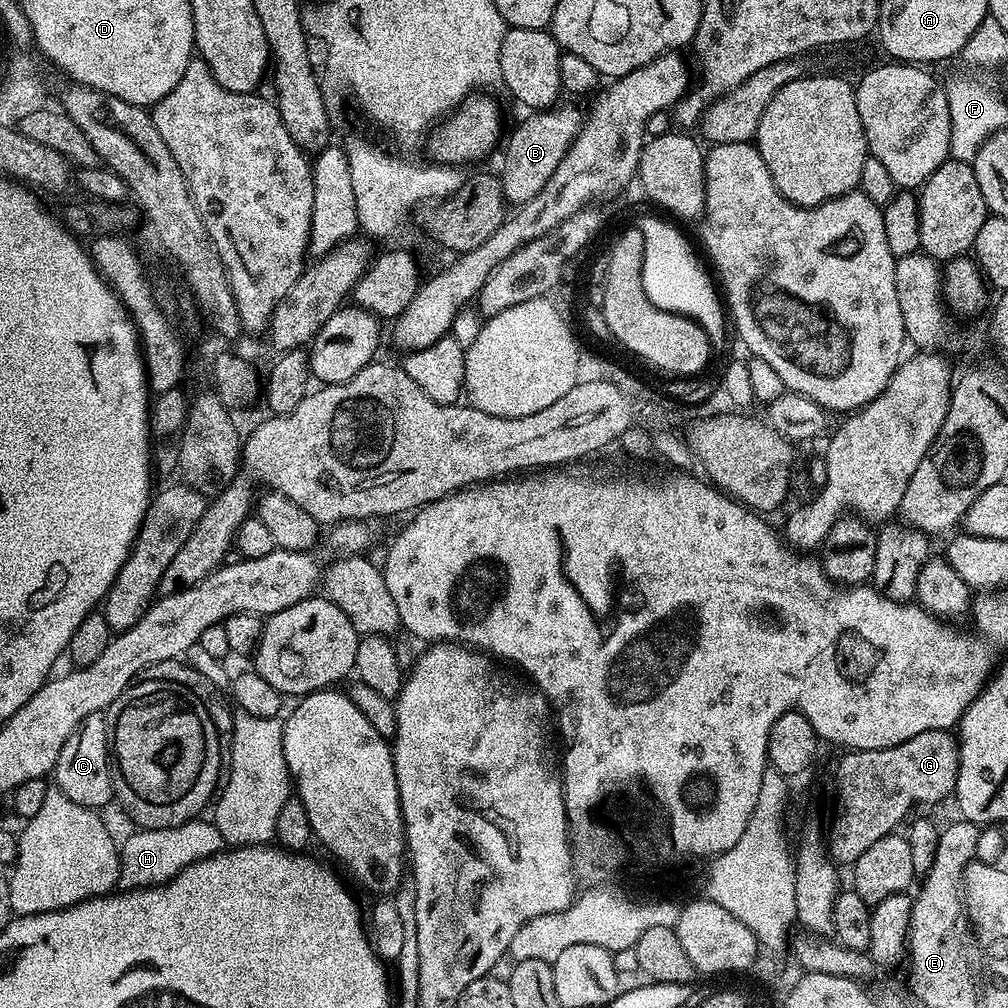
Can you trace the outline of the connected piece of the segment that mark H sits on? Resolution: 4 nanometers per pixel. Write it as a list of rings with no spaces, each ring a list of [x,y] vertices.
[[[209,819],[188,820],[176,827],[147,828],[133,831],[120,844],[119,882],[121,891],[149,888],[172,880],[188,865],[223,851],[224,839]]]

